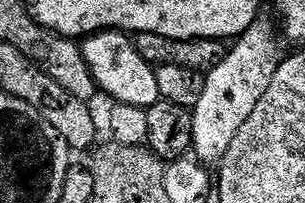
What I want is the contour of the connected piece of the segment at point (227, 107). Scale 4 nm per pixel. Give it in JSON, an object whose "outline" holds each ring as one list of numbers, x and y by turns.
{"outline":[[259,23,252,25,228,48,227,58,221,63,217,63,217,67,213,67,210,73,206,74,205,91,191,114,193,119,191,147,194,156,208,167,218,166,222,162,225,151,229,151,229,143,233,143,233,135,237,135,237,131,241,131,241,126,245,124,245,119,249,119,249,115,253,115,253,107,257,107,257,103,261,103,261,95,265,95,279,66,281,52,279,53,278,47,275,46,275,37,269,30,262,29,261,25]]}

